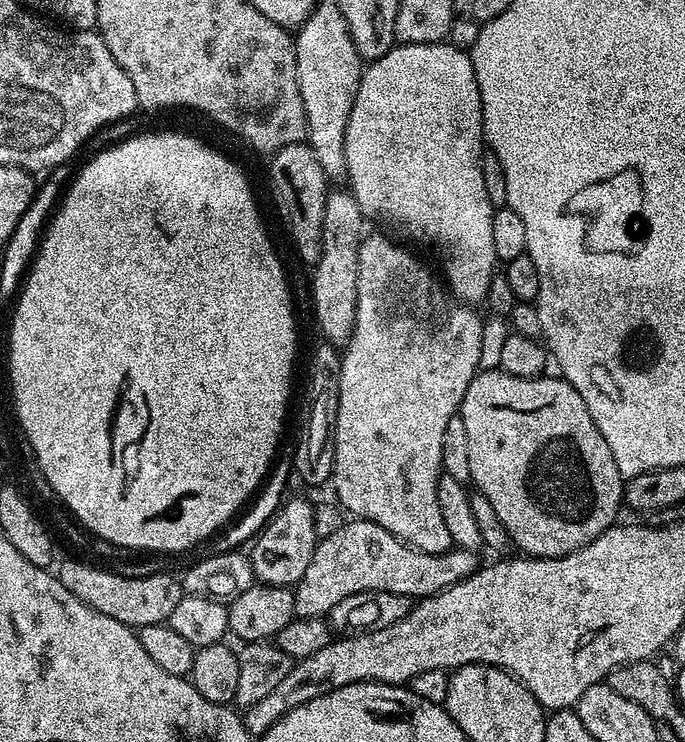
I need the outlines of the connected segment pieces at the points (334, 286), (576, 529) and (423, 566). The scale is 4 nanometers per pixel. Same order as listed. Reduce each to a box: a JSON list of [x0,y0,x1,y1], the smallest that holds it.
[[311,192,364,346],[458,370,625,560],[294,518,481,617]]

